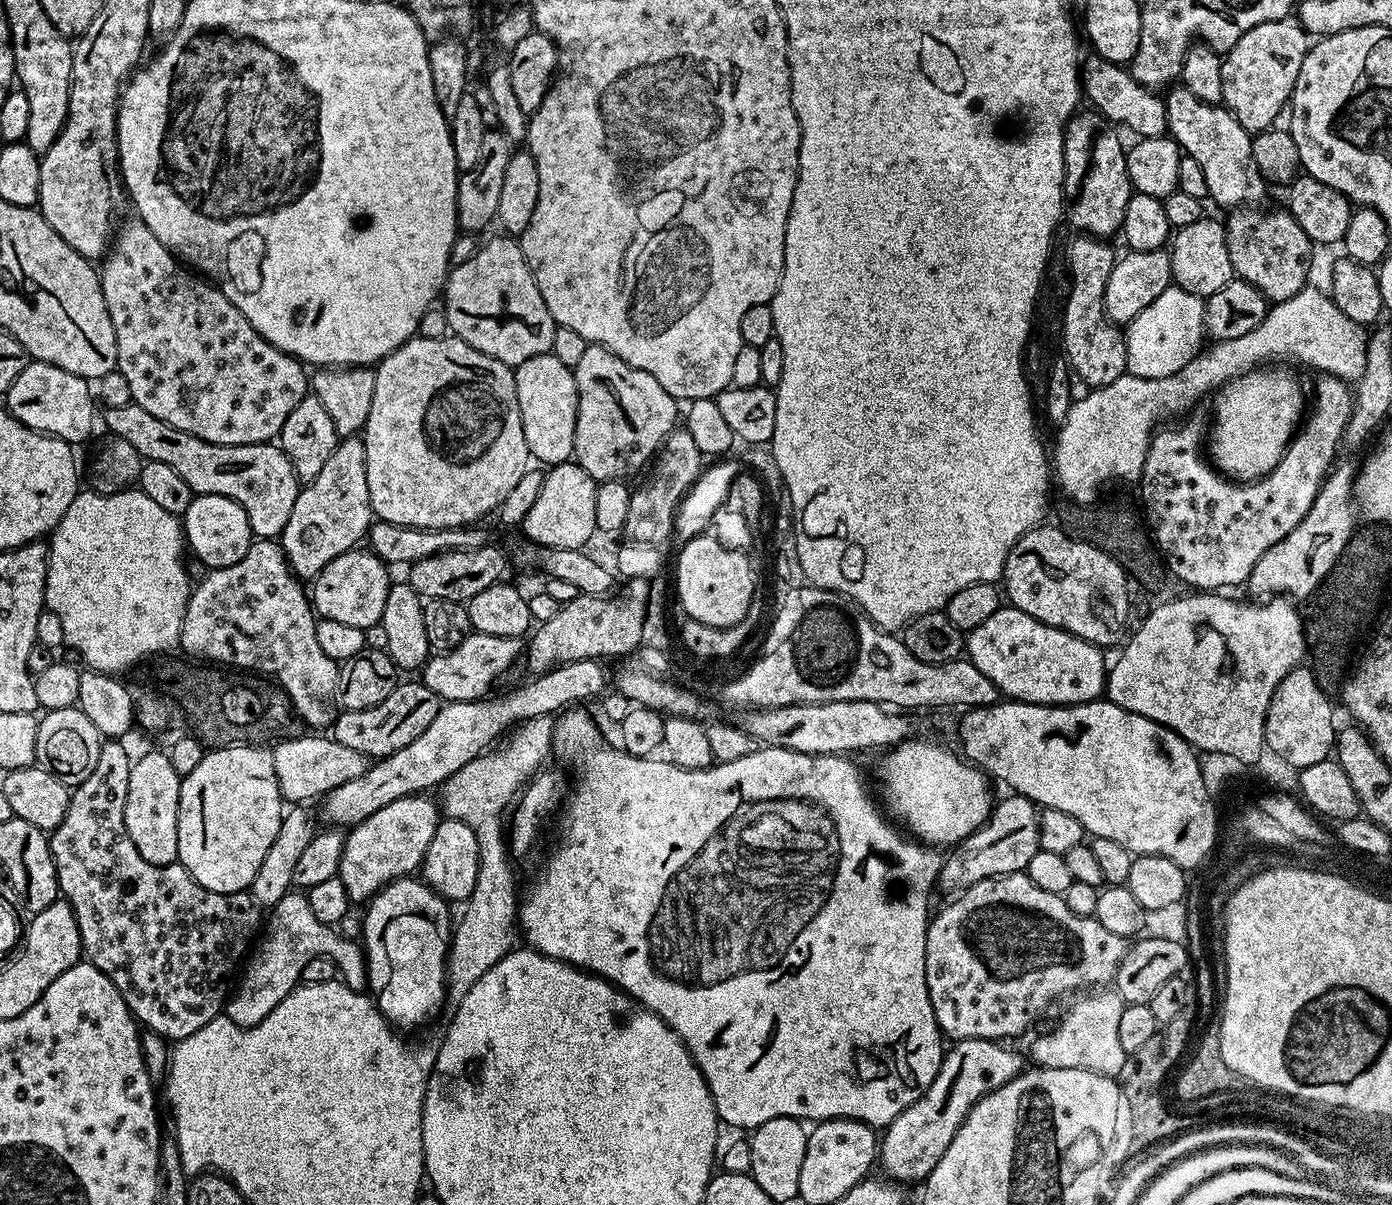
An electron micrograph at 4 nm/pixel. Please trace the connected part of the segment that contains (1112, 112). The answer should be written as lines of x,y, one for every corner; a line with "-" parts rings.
1089,55
1082,64
1082,92
1093,109
1113,125
1125,124
1137,137
1162,136
1167,133
1166,106
1163,99
1145,84
1139,84
1127,67

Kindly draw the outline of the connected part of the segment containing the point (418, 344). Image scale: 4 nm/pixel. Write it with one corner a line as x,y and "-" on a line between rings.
417,334
398,350
388,353
385,360
375,365
374,402
370,402
370,418
366,418
362,439
366,446
366,486
370,489
370,506
380,520
407,528
466,528
475,525
483,516
497,511
501,502
514,490
522,474
530,471
530,457
526,446
526,434
522,430
522,414
518,410
516,374
509,365
474,350
457,336
424,336

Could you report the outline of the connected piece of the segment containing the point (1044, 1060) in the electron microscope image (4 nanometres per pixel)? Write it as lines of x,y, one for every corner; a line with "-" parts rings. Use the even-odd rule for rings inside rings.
1102,990
1100,994
1084,994
1070,1005
1058,1030
1035,1040
1030,1048
1029,1059
1037,1067
1050,1069
1084,1069
1103,1076
1119,1077
1128,1053
1119,1041
1119,1019
1125,1002
1115,991
-
1108,991
1108,992
1104,992
-
1096,995
1096,996
1092,996

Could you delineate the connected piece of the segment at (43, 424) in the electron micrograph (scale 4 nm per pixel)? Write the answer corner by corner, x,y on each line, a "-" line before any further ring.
32,360
26,370
14,378
6,400
6,411
18,418
18,422
73,446
79,446
91,434
92,427
98,424
98,404
94,399
93,385
78,374
70,374
70,370
62,370
41,360

